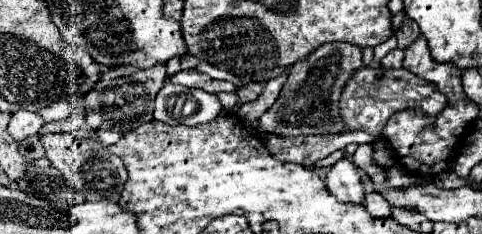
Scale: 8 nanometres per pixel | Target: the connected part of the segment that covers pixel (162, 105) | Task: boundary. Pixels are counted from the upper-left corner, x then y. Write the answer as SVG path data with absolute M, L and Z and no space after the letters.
M165 82L165 86L155 96L153 118L173 126L175 124L197 126L213 120L219 112L221 104L215 94Z

